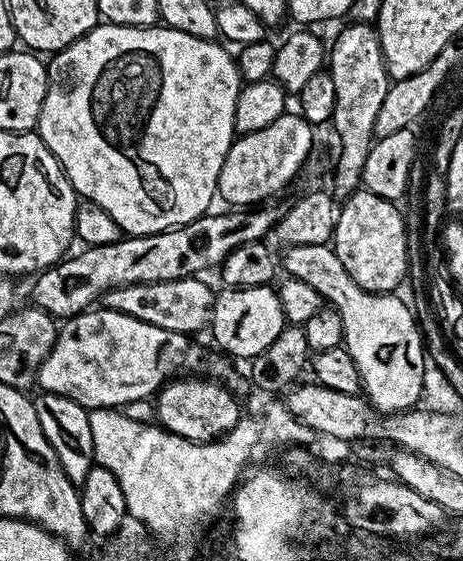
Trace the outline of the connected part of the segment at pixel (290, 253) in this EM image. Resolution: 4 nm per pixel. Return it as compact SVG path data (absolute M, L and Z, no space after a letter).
M303 244L302 246L288 247L288 249L286 249L284 252L286 253L285 258L283 254L284 265L285 262L287 265L289 265L289 271L287 271L288 277L298 278L307 284L311 284L311 288L315 288L315 292L319 292L322 299L327 300L328 305L332 307L332 309L341 313L341 319L343 320L343 332L345 333L345 340L343 345L345 351L347 351L347 353L351 356L351 360L355 360L355 364L357 365L357 374L359 377L361 377L363 394L369 405L372 406L374 410L382 414L395 414L398 412L414 409L414 407L420 403L417 401L420 400L421 389L423 389L425 386L425 366L427 367L427 351L423 345L421 332L417 325L417 319L413 316L412 309L410 309L406 303L404 306L404 304L396 298L398 296L396 293L390 292L388 294L373 294L370 292L370 290L359 288L359 284L355 284L355 280L351 280L347 276L347 272L343 268L343 264L339 264L339 256L337 253L335 253L335 251L333 251L332 245L326 244L324 246L320 246L319 244Z

